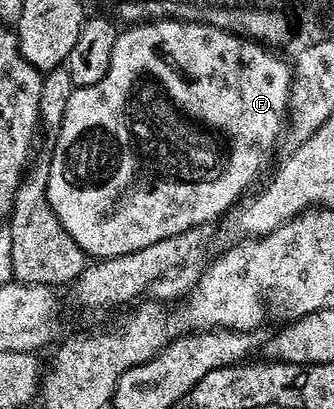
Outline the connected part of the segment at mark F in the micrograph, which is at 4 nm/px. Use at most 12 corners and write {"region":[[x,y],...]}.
{"region":[[123,27],[46,193],[87,257],[214,222],[287,127],[291,65]]}

